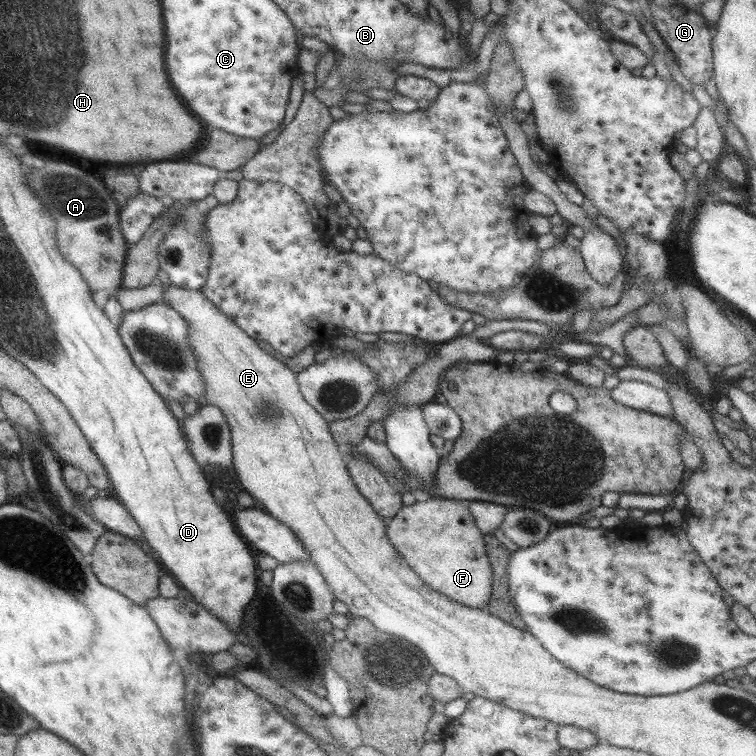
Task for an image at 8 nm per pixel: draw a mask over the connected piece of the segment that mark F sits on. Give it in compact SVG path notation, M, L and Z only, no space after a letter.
M419 497L412 506L403 506L391 518L385 533L393 549L399 552L403 561L425 585L463 606L485 609L492 592L492 569L484 548L483 534L475 527L468 508L459 506L453 499Z

